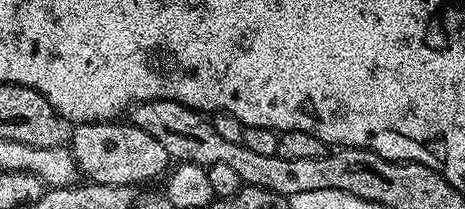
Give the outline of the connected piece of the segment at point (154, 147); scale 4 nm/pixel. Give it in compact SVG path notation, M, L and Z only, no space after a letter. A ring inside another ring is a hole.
M131 122L120 123L78 124L71 129L70 151L81 173L93 184L129 186L137 186L143 180L152 180L155 176L163 177L170 164L166 150L162 150L160 143L150 134L146 134L146 130L138 130Z

